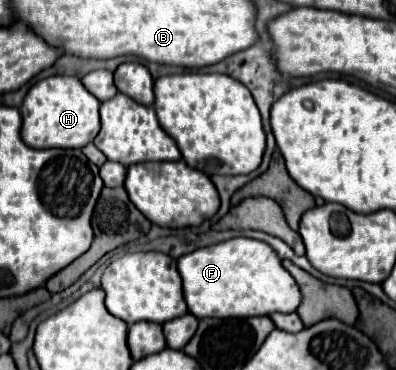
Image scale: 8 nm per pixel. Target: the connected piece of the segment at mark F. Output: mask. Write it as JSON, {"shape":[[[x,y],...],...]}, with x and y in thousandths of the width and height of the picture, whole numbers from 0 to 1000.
{"shape":[[[583,643],[548,665],[503,670],[482,686],[467,686],[447,708],[452,741],[462,751],[462,789],[477,827],[477,843],[497,859],[624,859],[624,854],[684,854],[689,843],[745,843],[760,822],[760,784],[745,751],[710,719],[705,692],[689,670],[659,649],[639,643]]]}

